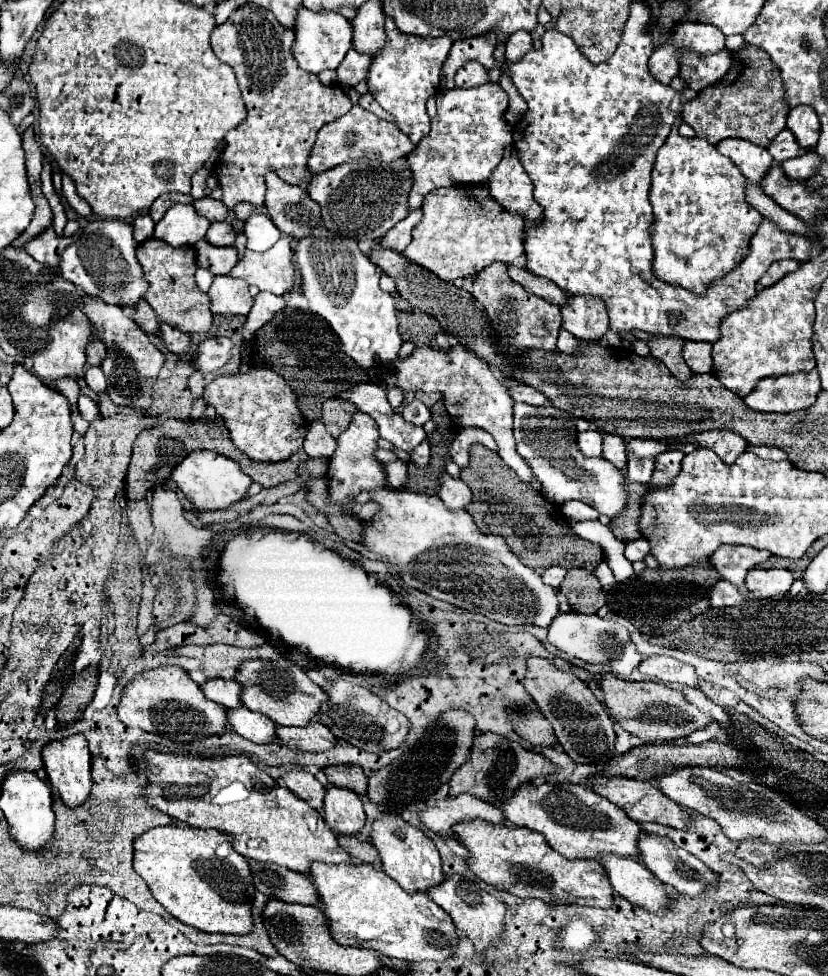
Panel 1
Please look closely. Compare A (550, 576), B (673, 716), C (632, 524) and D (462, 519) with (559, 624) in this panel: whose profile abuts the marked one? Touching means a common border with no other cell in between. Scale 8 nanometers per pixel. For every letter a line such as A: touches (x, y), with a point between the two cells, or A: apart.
A: apart
B: touches (615, 674)
C: apart
D: touches (552, 619)

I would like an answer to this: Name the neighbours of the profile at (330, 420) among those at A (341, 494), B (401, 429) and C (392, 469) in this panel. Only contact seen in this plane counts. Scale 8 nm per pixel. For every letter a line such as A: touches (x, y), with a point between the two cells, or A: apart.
A: touches (348, 424)
B: touches (350, 401)
C: apart

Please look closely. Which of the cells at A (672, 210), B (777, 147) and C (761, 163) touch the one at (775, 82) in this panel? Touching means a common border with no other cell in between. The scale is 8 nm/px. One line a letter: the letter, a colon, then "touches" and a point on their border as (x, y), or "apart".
A: touches (705, 139)
B: touches (775, 135)
C: touches (742, 139)

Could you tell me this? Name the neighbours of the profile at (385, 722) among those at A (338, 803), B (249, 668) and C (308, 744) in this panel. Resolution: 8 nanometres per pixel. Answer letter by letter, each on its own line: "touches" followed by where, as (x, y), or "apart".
A: apart
B: touches (322, 702)
C: touches (330, 730)

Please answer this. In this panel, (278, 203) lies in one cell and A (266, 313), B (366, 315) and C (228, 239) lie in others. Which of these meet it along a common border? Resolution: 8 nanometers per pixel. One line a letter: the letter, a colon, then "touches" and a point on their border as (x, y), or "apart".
A: apart
B: touches (309, 233)
C: apart

